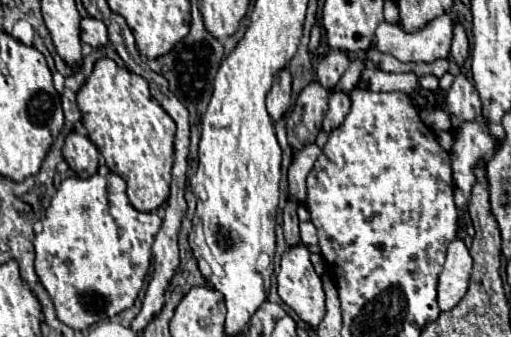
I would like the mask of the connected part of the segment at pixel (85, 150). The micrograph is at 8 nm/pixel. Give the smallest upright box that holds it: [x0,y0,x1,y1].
[62,132,98,176]

